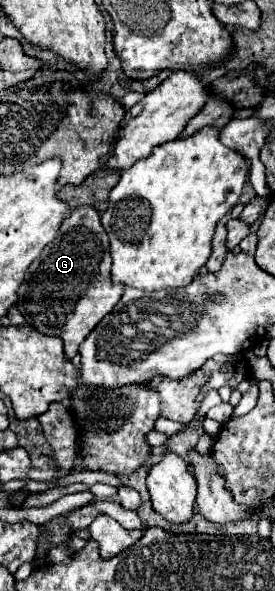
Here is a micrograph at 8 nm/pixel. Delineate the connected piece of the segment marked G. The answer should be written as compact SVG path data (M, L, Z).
M92 206L74 208L60 224L60 234L42 250L36 266L28 268L18 290L20 302L16 308L26 318L26 324L42 334L62 338L68 360L76 356L80 342L84 342L100 318L104 318L124 294L124 286L112 284L110 280L112 258L108 246L100 214Z

